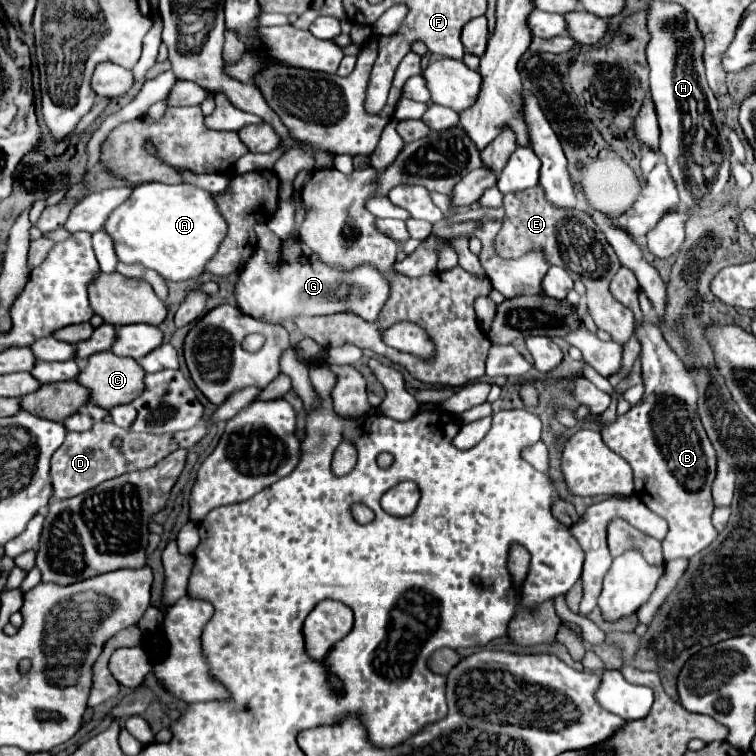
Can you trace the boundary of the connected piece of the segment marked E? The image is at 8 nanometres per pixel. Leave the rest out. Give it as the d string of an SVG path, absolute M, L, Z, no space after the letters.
M534 186L522 192L510 192L504 196L504 220L502 228L494 240L494 250L500 258L520 258L532 248L544 250L550 264L568 270L574 280L584 282L588 310L598 328L606 330L612 340L618 344L626 344L626 340L634 334L634 314L622 302L618 302L610 294L610 282L614 274L622 268L616 252L608 244L602 230L596 226L590 214L578 208L556 208L552 206L542 186Z

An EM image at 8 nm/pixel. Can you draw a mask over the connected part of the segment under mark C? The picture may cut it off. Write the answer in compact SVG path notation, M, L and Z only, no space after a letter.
M108 350L108 352L92 354L88 360L90 360L90 368L88 368L86 386L92 390L90 402L110 410L114 406L128 404L142 394L146 372L134 358L122 358L122 356L116 356L112 350Z

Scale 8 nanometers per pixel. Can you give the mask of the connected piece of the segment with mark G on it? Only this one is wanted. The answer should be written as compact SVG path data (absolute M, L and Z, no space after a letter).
M294 196L290 200L278 200L278 208L270 218L268 228L280 238L280 256L274 264L270 264L266 252L258 248L244 264L234 284L236 306L240 312L268 324L282 324L284 320L292 320L296 316L330 316L340 312L350 312L364 318L366 322L376 322L384 302L390 298L388 278L372 264L340 270L322 262L312 250L304 246L302 240L292 238L296 230L294 212Z

